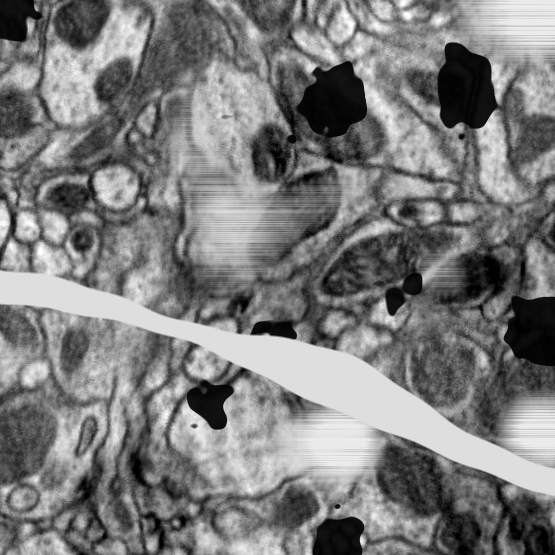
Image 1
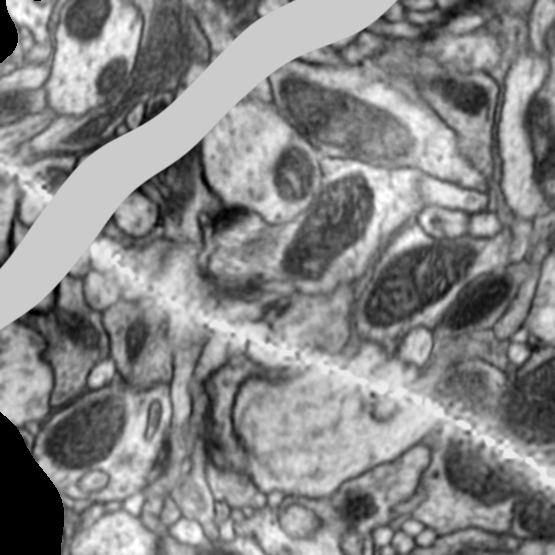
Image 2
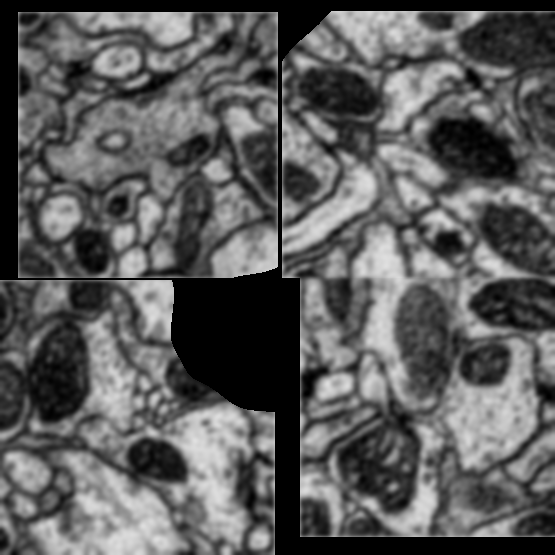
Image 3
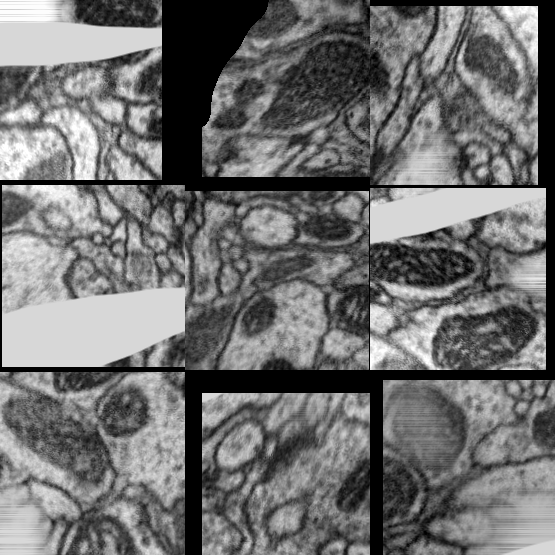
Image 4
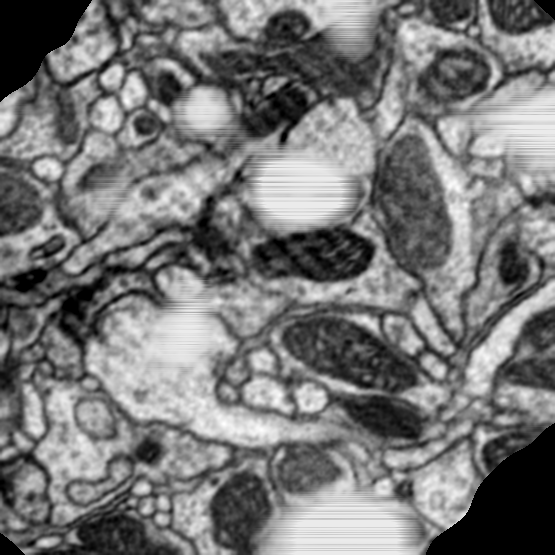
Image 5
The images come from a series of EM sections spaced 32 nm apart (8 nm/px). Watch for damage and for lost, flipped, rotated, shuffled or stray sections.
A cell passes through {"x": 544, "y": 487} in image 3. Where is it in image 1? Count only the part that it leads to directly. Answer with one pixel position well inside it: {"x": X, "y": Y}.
{"x": 148, "y": 119}

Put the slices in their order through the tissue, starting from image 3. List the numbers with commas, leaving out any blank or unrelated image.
3, 4, 1, 2, 5

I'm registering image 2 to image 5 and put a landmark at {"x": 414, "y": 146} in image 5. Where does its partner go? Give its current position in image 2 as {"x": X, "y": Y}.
{"x": 294, "y": 83}

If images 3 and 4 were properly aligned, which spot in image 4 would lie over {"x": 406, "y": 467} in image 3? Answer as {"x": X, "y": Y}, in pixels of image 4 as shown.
{"x": 122, "y": 546}

